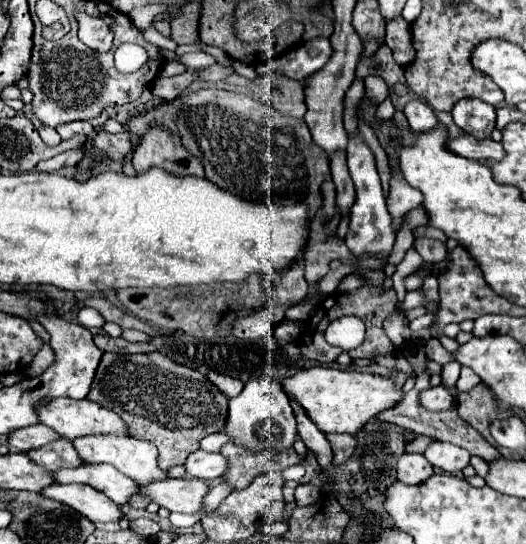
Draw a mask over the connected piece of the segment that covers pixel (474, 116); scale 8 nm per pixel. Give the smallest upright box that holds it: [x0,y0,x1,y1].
[452,98,496,140]

